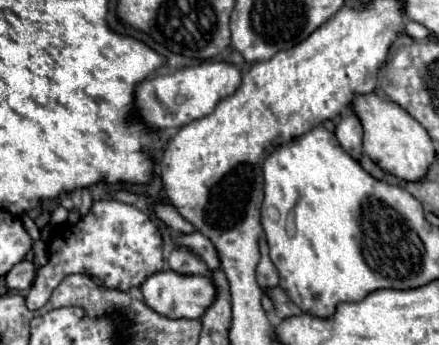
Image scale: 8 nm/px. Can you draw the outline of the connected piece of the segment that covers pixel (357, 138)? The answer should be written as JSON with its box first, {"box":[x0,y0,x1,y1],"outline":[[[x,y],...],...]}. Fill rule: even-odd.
{"box":[335,111,363,159],"outline":[[[351,111],[347,115],[343,115],[341,123],[335,129],[335,135],[341,143],[341,147],[353,157],[359,159],[361,157],[361,139],[363,139],[363,127],[359,123],[359,117]]]}

